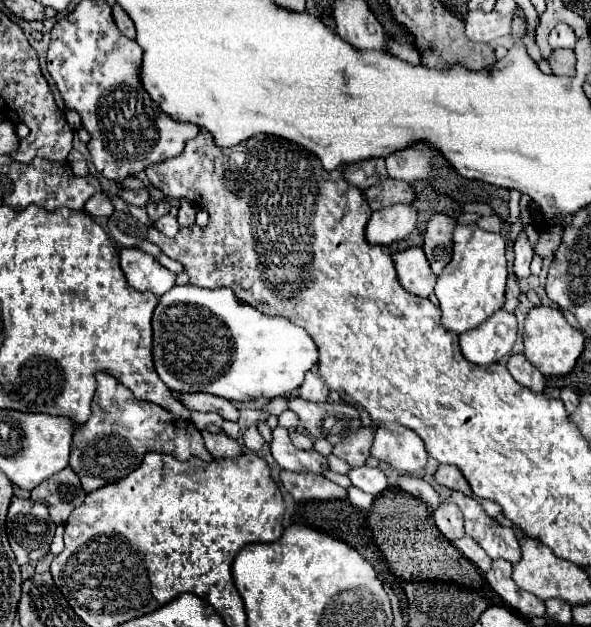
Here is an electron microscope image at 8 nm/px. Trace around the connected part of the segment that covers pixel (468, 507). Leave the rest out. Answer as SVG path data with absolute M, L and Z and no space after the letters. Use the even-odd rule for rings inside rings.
M453 492L453 496L447 500L457 502L465 518L465 534L471 536L489 554L491 560L503 558L511 564L519 562L521 548L511 528L499 526L493 518L487 516L487 512L481 508L477 500L467 498L461 492Z

